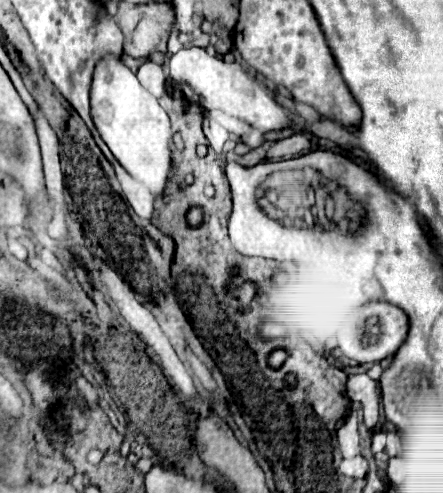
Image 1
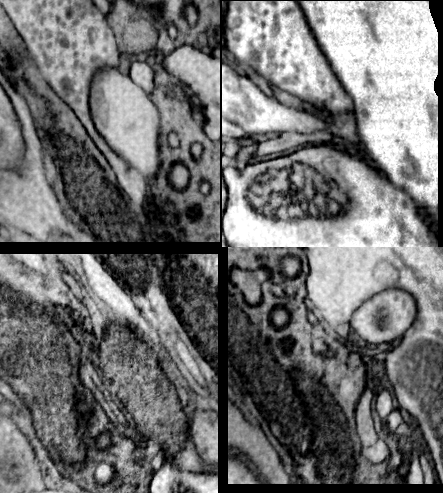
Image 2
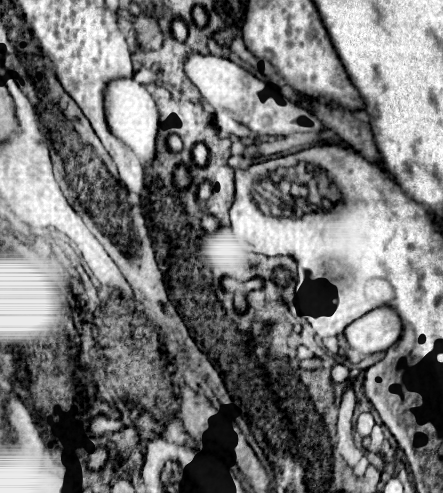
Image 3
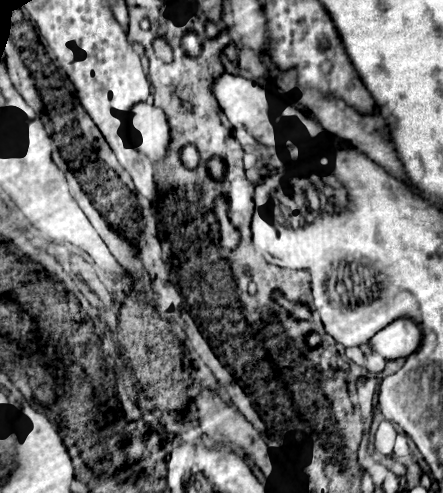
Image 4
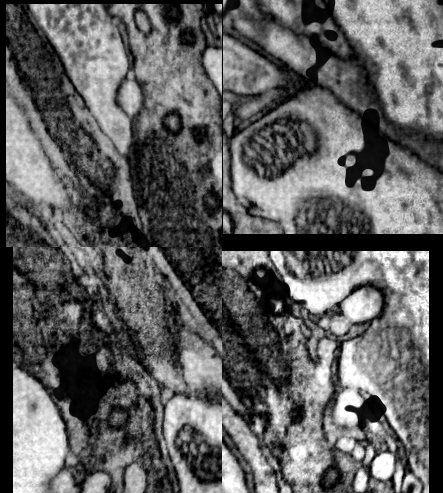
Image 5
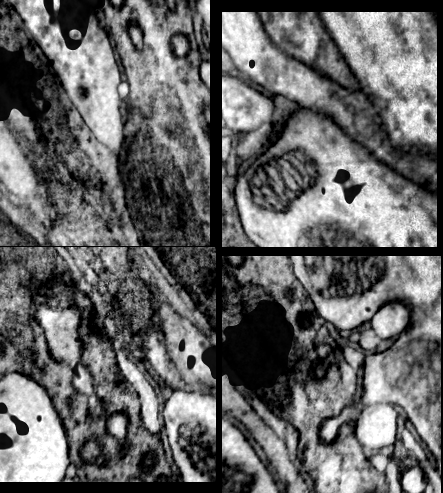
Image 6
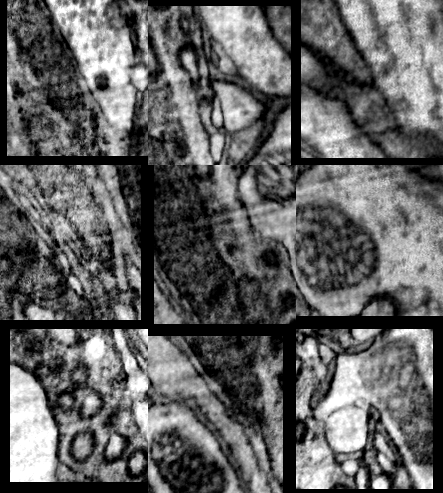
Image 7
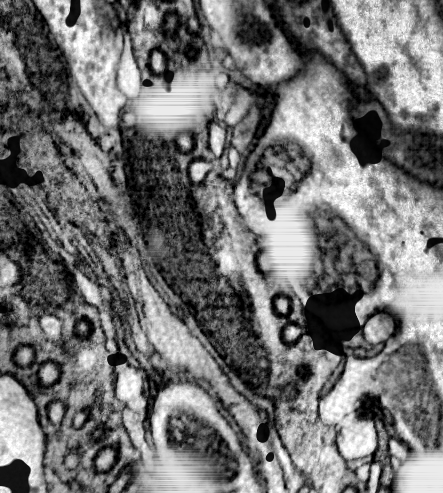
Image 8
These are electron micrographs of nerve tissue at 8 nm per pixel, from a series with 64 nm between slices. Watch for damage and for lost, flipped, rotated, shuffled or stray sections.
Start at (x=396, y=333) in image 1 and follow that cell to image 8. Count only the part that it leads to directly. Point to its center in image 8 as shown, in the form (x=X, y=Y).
(x=381, y=326)

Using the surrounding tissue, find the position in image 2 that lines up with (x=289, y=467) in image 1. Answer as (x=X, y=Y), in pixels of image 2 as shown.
(x=307, y=455)

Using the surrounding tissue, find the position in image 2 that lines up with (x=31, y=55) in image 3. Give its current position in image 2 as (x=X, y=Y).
(x=23, y=59)

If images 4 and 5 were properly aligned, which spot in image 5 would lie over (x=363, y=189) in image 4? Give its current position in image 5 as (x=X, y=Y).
(x=339, y=138)

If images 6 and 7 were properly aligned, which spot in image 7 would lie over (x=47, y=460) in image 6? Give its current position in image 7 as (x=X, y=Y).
(x=38, y=454)

